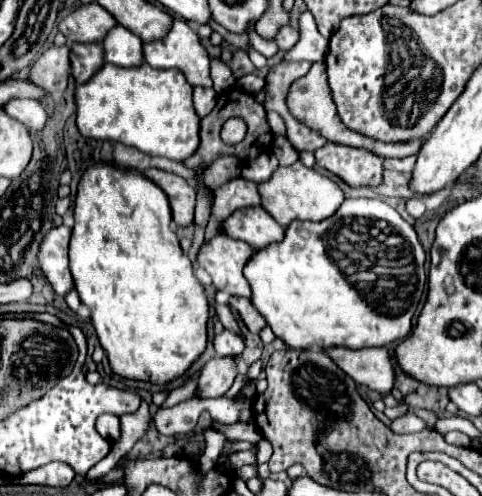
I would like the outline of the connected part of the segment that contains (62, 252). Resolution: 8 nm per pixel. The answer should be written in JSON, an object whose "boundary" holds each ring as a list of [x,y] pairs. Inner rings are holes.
{"boundary":[[[63,224],[51,228],[43,236],[37,252],[43,274],[49,278],[53,290],[61,296],[65,296],[65,292],[73,288],[73,278],[69,270],[69,236],[71,228]]]}

